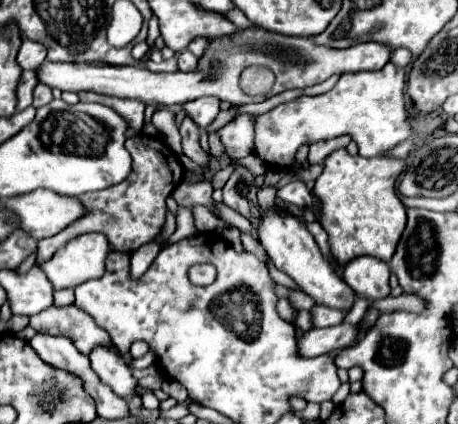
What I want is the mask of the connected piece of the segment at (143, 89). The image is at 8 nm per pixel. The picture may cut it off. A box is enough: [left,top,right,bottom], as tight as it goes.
[36,30,390,106]

